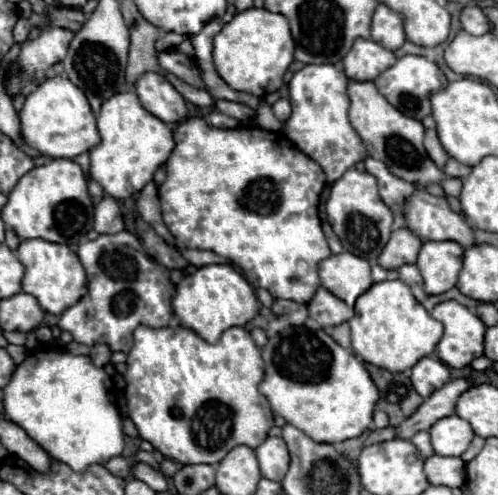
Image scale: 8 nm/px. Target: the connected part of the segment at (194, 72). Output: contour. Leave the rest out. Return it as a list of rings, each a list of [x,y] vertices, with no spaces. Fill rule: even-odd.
[[[168,49],[168,51],[160,51],[158,53],[158,63],[166,73],[176,75],[178,79],[182,79],[184,83],[192,85],[192,87],[200,87],[204,89],[204,83],[200,79],[198,69],[194,67],[194,59],[176,51],[176,49]]]

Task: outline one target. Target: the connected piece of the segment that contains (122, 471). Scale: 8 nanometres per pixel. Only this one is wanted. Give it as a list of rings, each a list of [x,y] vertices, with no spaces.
[[[114,457],[110,459],[106,465],[104,465],[112,475],[118,475],[122,479],[128,479],[130,477],[130,461],[124,459],[124,457]]]

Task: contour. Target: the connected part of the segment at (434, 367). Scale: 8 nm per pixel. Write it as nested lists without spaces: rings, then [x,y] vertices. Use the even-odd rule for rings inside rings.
[[[428,355],[428,357],[422,357],[422,359],[412,367],[410,379],[412,379],[414,389],[416,389],[422,397],[428,397],[432,391],[440,389],[444,383],[450,381],[450,369],[448,369],[438,357]]]

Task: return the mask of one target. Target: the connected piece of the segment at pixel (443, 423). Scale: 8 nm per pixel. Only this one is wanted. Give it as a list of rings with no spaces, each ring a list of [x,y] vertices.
[[[450,415],[438,419],[430,427],[430,441],[432,437],[434,437],[436,455],[462,455],[468,449],[474,431],[464,419],[460,419],[458,415]]]

